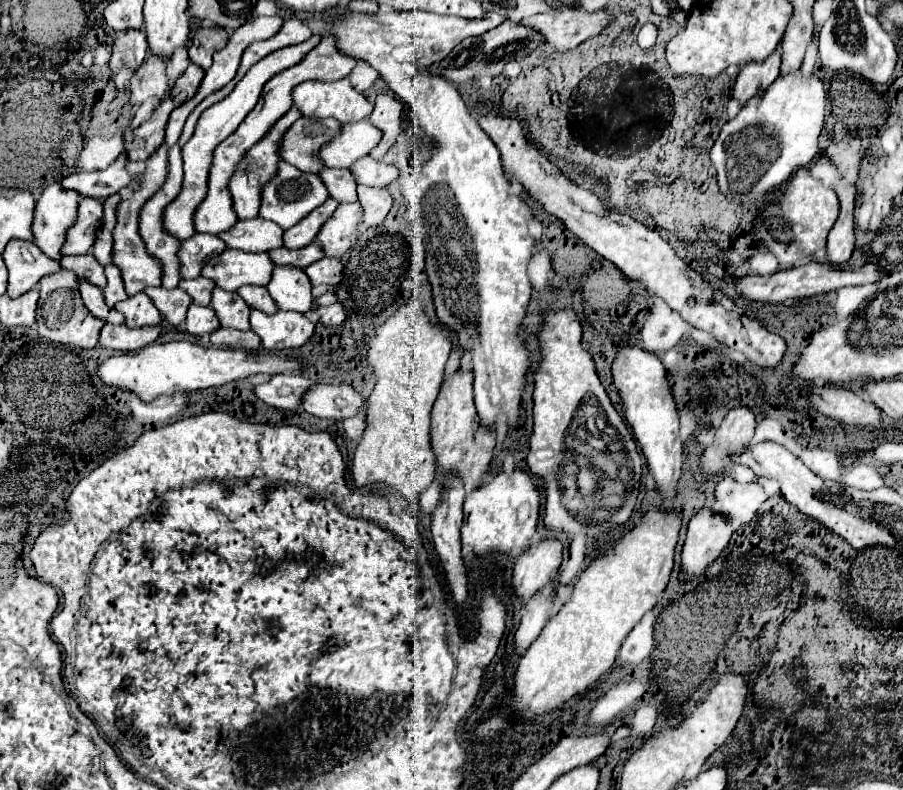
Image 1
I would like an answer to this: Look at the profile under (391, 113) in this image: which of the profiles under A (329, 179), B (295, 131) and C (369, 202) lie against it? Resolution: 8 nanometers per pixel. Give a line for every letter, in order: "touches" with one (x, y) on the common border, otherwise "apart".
A: apart
B: apart
C: apart

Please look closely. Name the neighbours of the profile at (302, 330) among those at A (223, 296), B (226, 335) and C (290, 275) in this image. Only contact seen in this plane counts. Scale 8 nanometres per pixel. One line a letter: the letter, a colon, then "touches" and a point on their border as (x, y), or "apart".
A: touches (249, 319)
B: touches (259, 338)
C: touches (292, 310)

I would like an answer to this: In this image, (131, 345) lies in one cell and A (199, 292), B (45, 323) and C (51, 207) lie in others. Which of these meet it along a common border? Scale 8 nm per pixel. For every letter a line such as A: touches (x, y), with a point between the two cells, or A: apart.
A: apart
B: touches (98, 334)
C: apart

